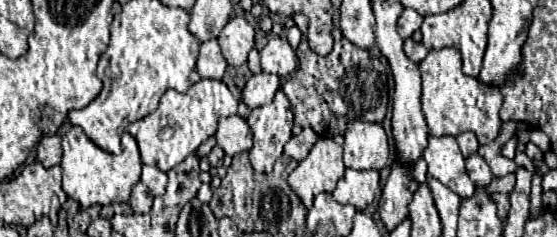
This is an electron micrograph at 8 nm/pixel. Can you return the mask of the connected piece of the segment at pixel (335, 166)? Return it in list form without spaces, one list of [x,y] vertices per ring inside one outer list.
[[[321,139],[289,175],[289,185],[299,195],[303,205],[311,209],[313,197],[323,191],[331,193],[343,173],[343,147],[333,139]]]

